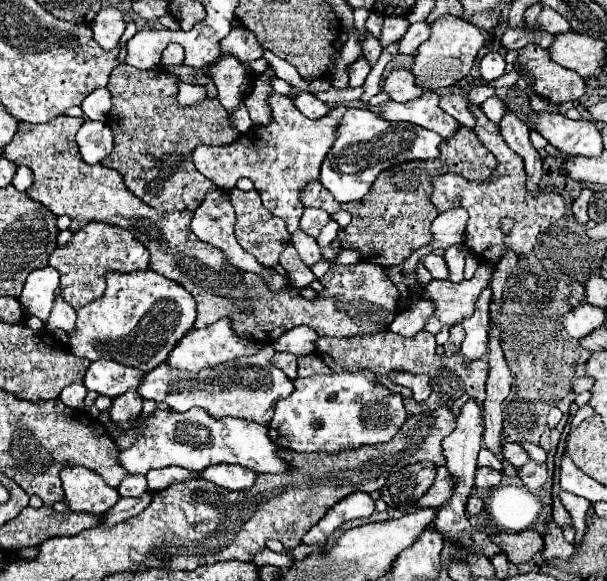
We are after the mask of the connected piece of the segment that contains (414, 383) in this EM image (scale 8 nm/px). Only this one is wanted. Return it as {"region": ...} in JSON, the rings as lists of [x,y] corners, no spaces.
{"region":[[[397,373],[393,375],[393,383],[405,385],[413,391],[413,399],[415,401],[425,401],[431,395],[431,387],[429,387],[429,379],[425,379],[425,375],[409,375],[409,373]]]}

